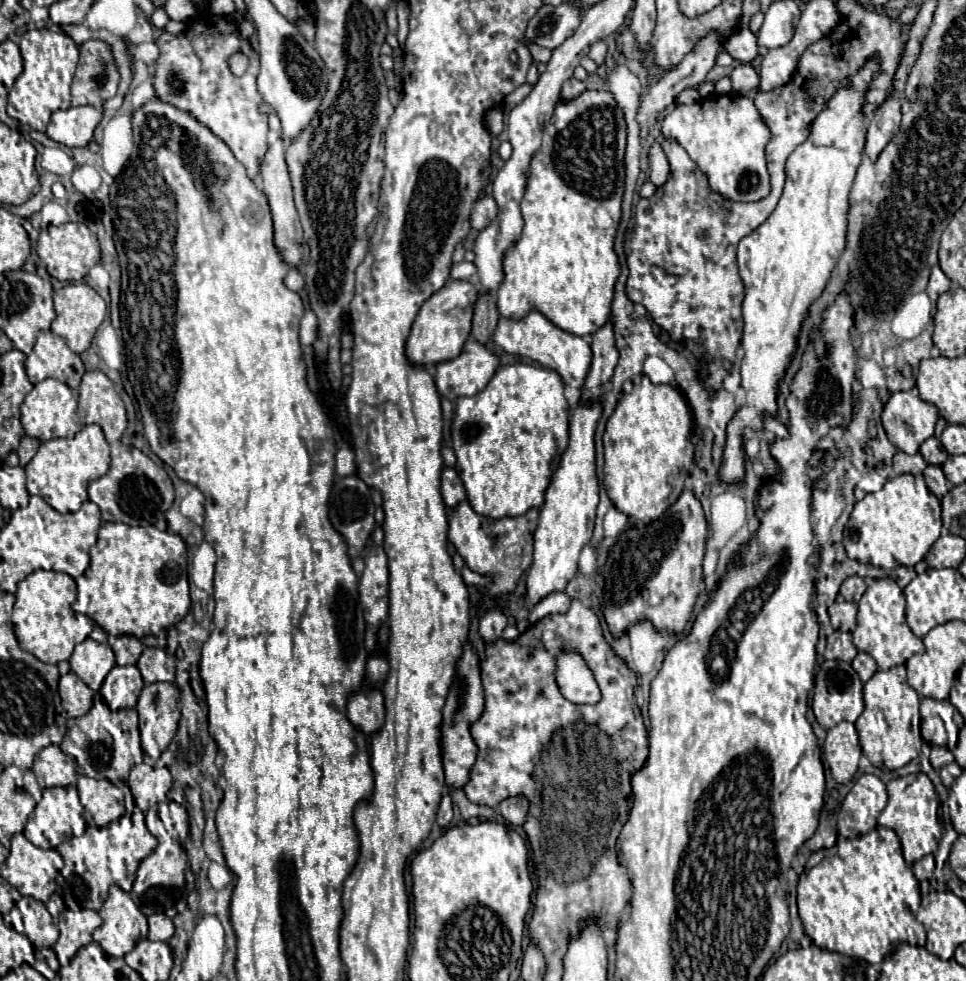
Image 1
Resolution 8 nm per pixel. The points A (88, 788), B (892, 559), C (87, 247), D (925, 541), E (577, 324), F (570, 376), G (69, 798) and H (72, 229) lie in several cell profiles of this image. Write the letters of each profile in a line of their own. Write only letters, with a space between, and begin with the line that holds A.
A
B D
C H
E
F
G

